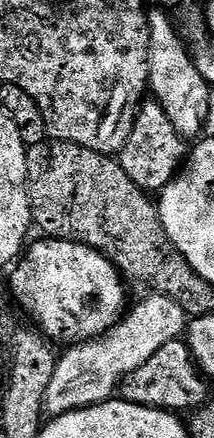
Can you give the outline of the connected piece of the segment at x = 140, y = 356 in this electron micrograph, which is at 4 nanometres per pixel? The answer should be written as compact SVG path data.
M155 293L147 297L105 334L87 339L61 355L42 401L43 411L49 417L109 401L124 378L146 364L164 344L177 341L185 333L186 315L176 301Z

